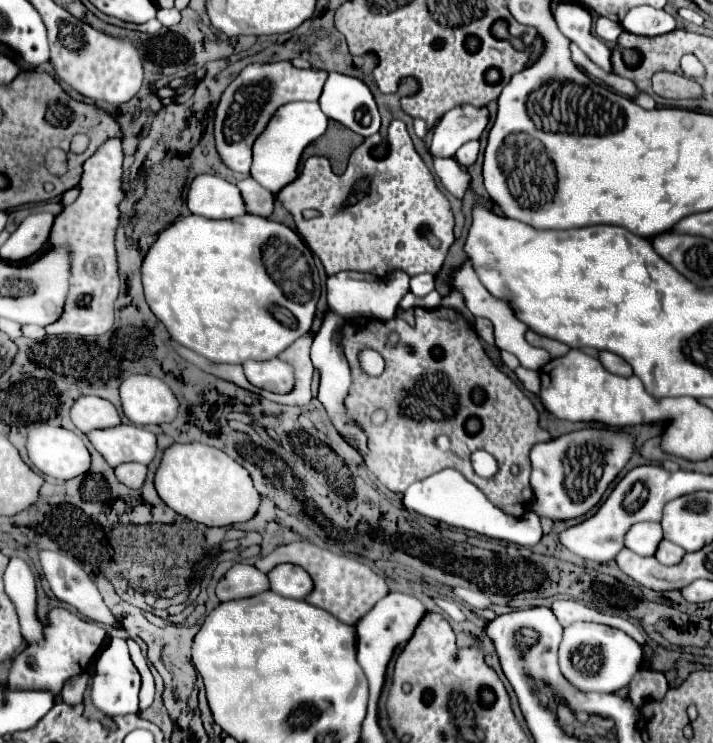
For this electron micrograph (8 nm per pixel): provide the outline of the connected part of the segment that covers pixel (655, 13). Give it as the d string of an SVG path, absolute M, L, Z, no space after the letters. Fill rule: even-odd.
M637 6L631 8L633 22L629 20L629 26L633 26L633 34L639 36L659 36L675 30L677 22L671 14L665 10L657 10L653 6Z

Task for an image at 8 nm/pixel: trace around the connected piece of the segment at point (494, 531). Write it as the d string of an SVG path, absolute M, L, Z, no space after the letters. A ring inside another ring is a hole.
M445 468L437 474L431 474L419 482L411 484L411 488L403 496L403 504L405 504L405 508L415 510L427 518L437 520L437 522L445 522L445 524L455 526L455 528L473 530L477 534L505 540L505 542L513 542L519 546L529 548L541 540L541 522L539 522L539 516L535 512L527 512L523 518L515 518L515 516L505 514L503 510L493 506L487 500L487 496L455 468Z

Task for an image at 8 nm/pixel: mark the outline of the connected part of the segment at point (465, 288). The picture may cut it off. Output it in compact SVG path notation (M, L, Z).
M466 260L457 270L453 270L449 274L449 286L451 286L451 290L457 290L463 296L463 302L473 316L483 316L483 318L489 318L493 322L493 326L495 326L495 346L499 350L507 350L507 352L515 354L519 358L521 366L525 366L529 370L541 370L551 360L547 350L535 348L525 340L525 332L529 330L529 326L515 316L515 312L513 312L513 308L509 306L507 300L499 300L499 298L495 298L487 292L487 288L481 284L477 272L473 270L473 264L470 260Z

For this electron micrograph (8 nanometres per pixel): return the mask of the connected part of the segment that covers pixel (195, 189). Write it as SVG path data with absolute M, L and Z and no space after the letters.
M201 174L191 182L187 206L193 214L205 218L237 218L245 214L239 188L213 174Z

